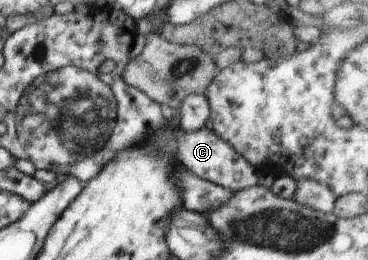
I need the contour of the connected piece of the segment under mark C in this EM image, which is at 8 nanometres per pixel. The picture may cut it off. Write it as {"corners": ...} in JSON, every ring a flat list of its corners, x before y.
{"corners":[[206,127,196,132,183,132,177,154,186,170,202,180,227,188,232,193,258,184,260,174,255,168,239,152,236,152,227,142]]}

